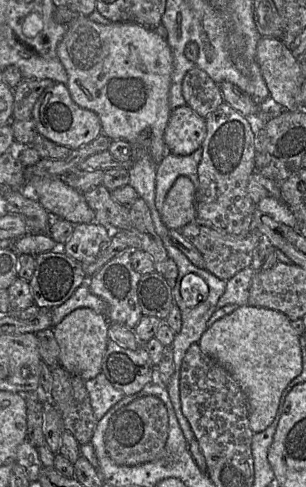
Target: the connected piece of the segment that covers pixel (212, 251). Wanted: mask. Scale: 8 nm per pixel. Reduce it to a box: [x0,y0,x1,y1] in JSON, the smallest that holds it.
[180,221,261,280]

